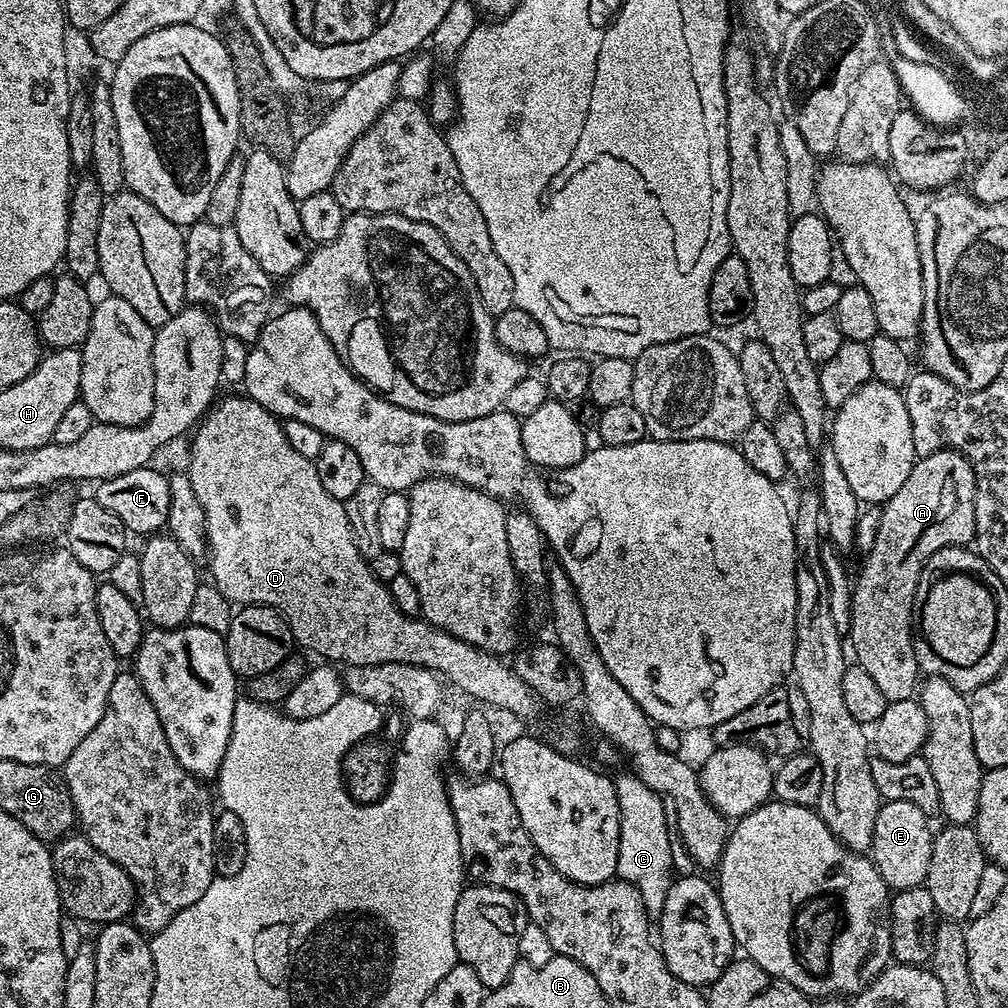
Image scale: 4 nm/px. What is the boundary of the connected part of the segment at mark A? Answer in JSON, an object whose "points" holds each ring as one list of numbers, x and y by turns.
{"points":[[941,450,939,452,932,452,929,456,919,457,916,465,910,470,910,478,906,478,906,482,902,486,902,490,898,490,898,494,894,494,894,498,887,500,880,508,880,525,878,526,878,538,874,538,874,546,863,557,864,565,860,568,860,577,855,577,854,587,852,589,852,617,850,618,850,626,848,632,852,636,852,644,850,640,850,652,854,655,855,663,862,666,862,670,866,670,866,674,870,674,870,678,874,678,874,682,878,686,878,690,882,690,885,701,893,704,894,702,902,702,903,700,913,699,917,695,918,685,922,680,922,673,920,671,920,662,918,653,914,650,912,645,912,607,916,601,916,587,920,581,920,575,924,569,924,564,934,555,938,550,943,548,950,548,953,546,968,546,973,543,976,535,976,523,974,522,974,502,976,501,976,475,970,466,967,456,960,452,953,452,951,450]]}

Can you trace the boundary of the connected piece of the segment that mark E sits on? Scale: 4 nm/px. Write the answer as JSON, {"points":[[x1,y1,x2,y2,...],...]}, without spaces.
{"points":[[886,800,881,803,878,818,874,822,874,838,870,849,870,859,875,864,878,874,882,874,882,878,888,883,889,889,901,892,907,888,921,887,927,881,934,835,934,828,928,824,931,824,930,818,925,812,918,810,918,806,914,806,914,802]]}

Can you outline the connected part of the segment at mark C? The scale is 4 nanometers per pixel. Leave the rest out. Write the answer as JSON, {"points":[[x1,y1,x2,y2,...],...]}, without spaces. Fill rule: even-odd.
{"points":[[625,774,620,777,617,775,614,783,618,794,618,810,620,811,620,841,618,842,616,876,630,882,630,886,634,886,634,890,638,890,638,894,642,894,642,906,646,906,649,917,658,918,662,914,666,894,670,894,670,886,674,879,672,866,674,836,670,831,670,812,666,807,665,799,660,793,655,792,645,780]]}

